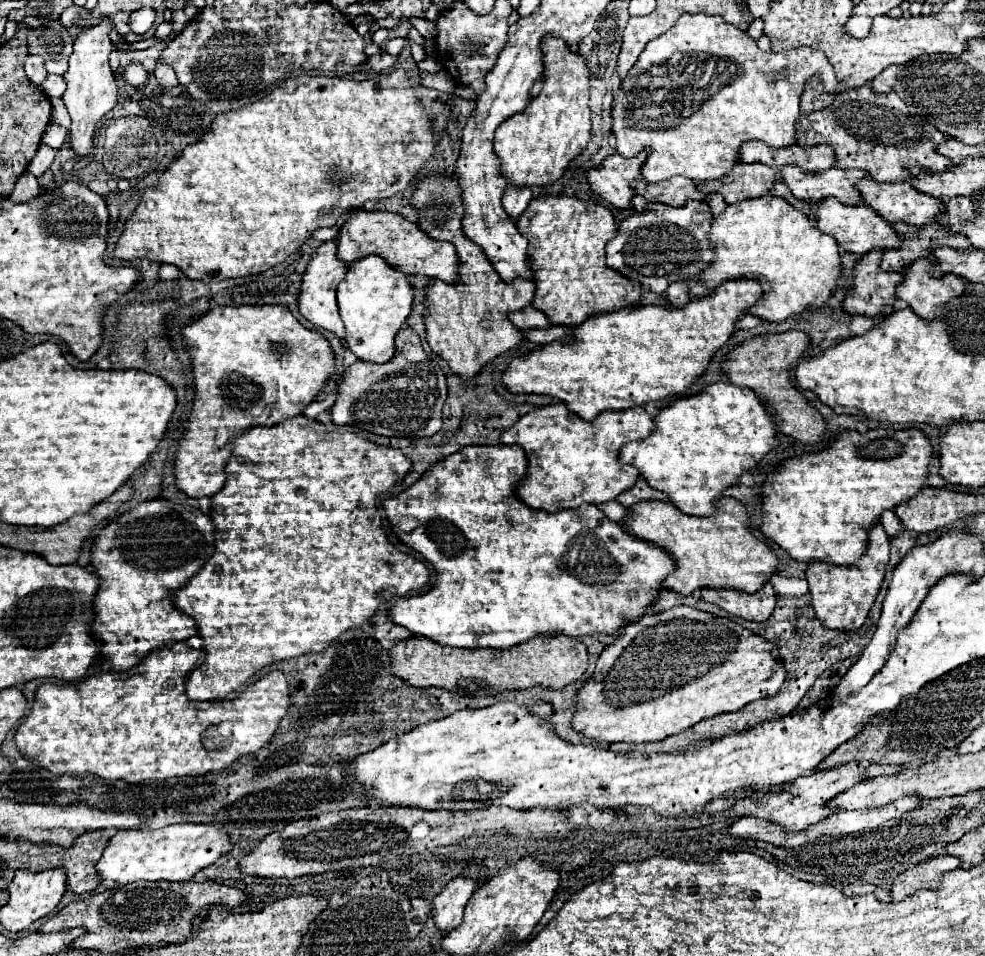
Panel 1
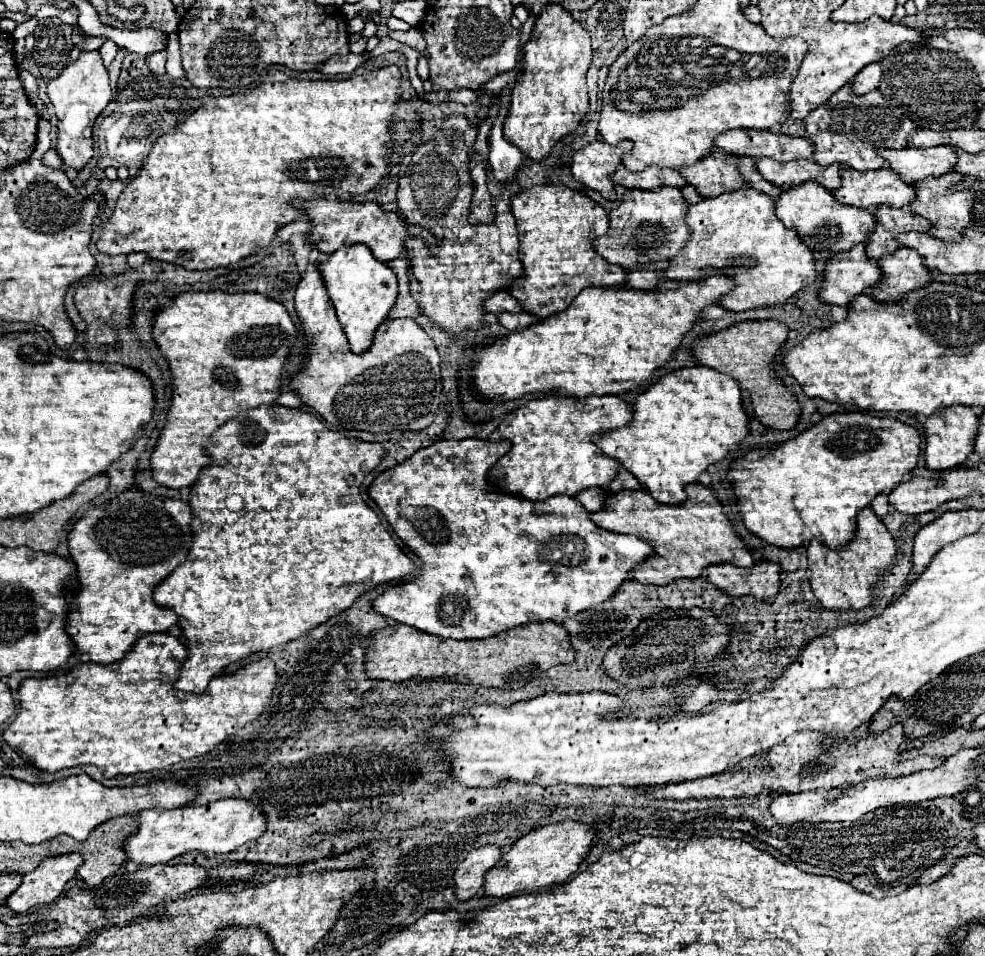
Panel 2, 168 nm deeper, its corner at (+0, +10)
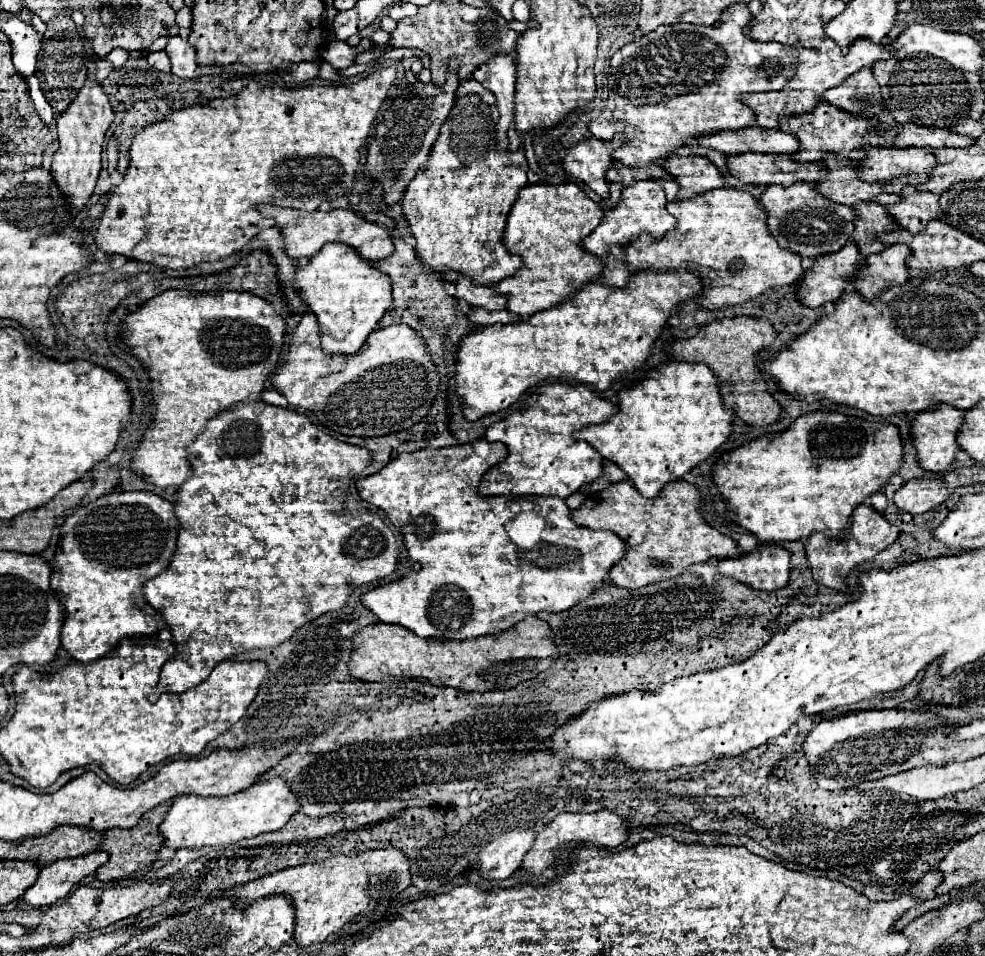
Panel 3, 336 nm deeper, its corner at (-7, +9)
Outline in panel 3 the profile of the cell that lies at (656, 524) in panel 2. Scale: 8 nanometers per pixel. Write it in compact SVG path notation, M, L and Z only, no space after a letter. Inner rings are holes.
M687 481L669 483L657 499L645 499L631 483L613 483L607 489L593 493L585 503L571 511L577 525L589 529L609 529L619 537L625 537L629 551L621 563L615 563L613 573L609 573L611 583L625 589L639 589L657 581L665 581L681 575L691 565L707 563L709 559L739 557L739 545L711 527L705 521L705 511L701 503L701 493L695 485Z

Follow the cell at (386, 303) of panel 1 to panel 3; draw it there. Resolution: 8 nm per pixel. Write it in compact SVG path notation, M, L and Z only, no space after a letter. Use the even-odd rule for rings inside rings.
M345 243L325 245L307 265L301 265L295 275L295 287L303 295L309 311L319 319L325 353L357 353L393 303L389 275L369 265L367 259Z

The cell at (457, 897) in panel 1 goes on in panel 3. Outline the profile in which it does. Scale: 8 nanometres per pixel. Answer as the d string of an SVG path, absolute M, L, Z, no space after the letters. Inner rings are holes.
M519 829L487 843L479 853L481 879L487 883L497 883L511 877L521 867L523 857L533 845L533 839L533 831Z

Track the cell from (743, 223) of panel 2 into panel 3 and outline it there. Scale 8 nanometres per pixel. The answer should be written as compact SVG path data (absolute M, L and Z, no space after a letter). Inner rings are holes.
M717 189L709 195L667 203L669 213L677 217L677 231L653 243L649 235L641 235L637 243L625 247L625 261L633 271L691 271L707 281L699 305L705 309L725 309L747 303L767 289L797 283L805 269L801 255L781 249L767 227L765 209L759 201L739 189Z

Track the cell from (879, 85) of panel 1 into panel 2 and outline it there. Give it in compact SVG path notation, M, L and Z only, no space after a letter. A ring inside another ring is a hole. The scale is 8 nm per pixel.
M868 64L854 76L854 80L850 82L850 90L852 94L868 94L874 88L878 88L880 78L882 78L880 64Z

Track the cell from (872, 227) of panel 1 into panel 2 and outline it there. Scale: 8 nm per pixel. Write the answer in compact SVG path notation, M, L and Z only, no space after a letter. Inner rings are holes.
M802 182L802 186L792 186L782 192L782 198L776 200L776 216L786 228L796 230L798 238L814 252L850 250L858 242L868 242L876 226L874 214L862 208L840 204L824 186L818 186L816 182Z

